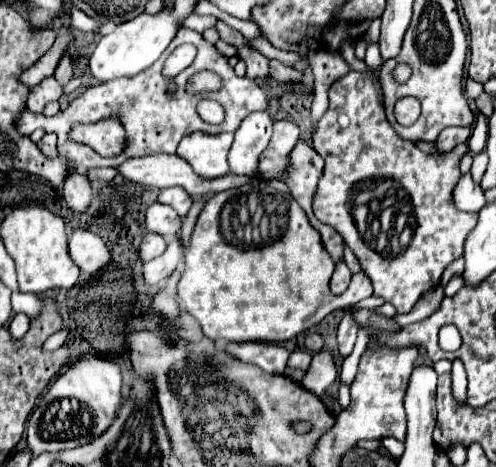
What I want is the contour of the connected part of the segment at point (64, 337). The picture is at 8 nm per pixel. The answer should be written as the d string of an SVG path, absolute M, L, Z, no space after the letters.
M63 329L63 331L59 331L59 333L53 333L53 335L45 341L43 349L47 349L47 351L55 351L55 349L61 347L65 341L69 341L69 329Z

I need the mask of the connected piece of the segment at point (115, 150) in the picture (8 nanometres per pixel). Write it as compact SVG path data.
M107 117L107 121L91 125L75 125L75 129L71 129L71 141L81 141L103 157L115 157L127 147L125 129L119 117Z

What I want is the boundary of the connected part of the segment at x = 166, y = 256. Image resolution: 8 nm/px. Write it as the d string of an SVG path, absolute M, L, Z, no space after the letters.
M175 235L163 255L159 255L157 259L147 261L143 265L143 277L145 277L145 281L149 285L155 285L155 283L161 283L167 277L171 277L171 273L177 267L183 265L183 255L185 255L185 249L179 249L179 235Z

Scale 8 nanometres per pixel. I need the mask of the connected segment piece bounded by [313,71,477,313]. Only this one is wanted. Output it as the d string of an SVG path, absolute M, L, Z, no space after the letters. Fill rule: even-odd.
M349 71L329 89L329 111L315 127L313 147L325 159L323 177L313 199L315 217L343 235L345 243L351 247L363 271L371 279L373 295L383 297L397 309L397 313L409 313L425 291L439 285L445 267L463 255L463 241L477 225L477 215L457 211L451 199L453 185L459 179L459 169L455 167L459 167L459 159L467 151L467 145L459 145L445 155L425 155L415 143L403 141L395 129L391 129L383 111L383 93L377 73L375 77L367 77L365 73ZM361 205L369 209L369 215L359 229ZM407 225L413 229L413 237L409 247L399 253L399 233L407 229Z

